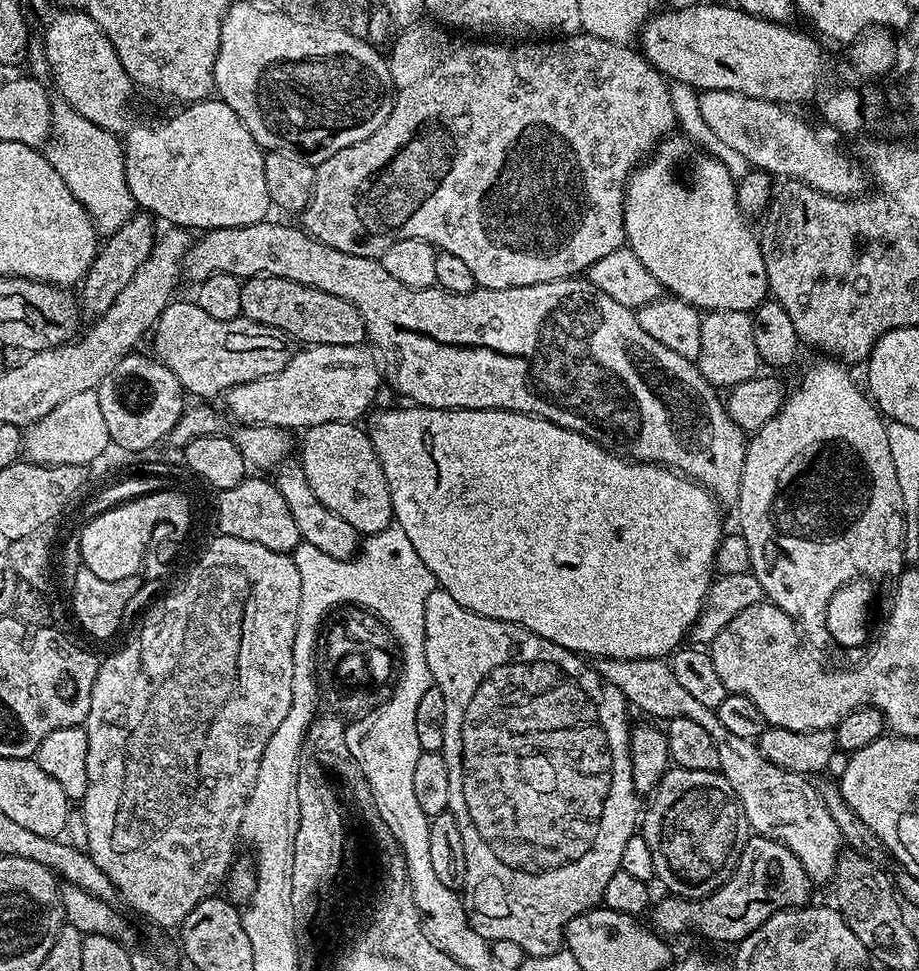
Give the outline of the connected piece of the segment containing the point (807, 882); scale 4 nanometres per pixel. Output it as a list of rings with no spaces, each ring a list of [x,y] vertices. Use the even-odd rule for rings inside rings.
[[[752,834],[744,843],[740,860],[736,863],[736,871],[717,892],[711,892],[709,896],[704,896],[700,900],[685,900],[682,896],[665,895],[665,900],[660,900],[657,904],[655,901],[650,912],[650,917],[652,916],[650,924],[657,933],[668,938],[680,936],[683,932],[697,932],[708,940],[725,940],[729,946],[732,946],[747,938],[754,930],[758,930],[758,926],[762,926],[766,918],[779,912],[805,907],[811,901],[808,899],[812,896],[812,888],[814,881],[806,874],[806,870],[802,870],[802,862],[794,858],[789,848],[782,846],[776,840]]]

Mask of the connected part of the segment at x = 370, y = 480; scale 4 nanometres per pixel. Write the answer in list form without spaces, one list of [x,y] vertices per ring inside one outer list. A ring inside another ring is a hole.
[[[322,422],[322,426],[314,426],[303,433],[304,441],[298,444],[298,463],[310,482],[310,490],[314,490],[314,498],[326,506],[326,510],[334,510],[338,518],[343,518],[354,526],[354,530],[365,537],[372,536],[393,527],[394,517],[390,502],[390,486],[386,486],[386,474],[378,462],[378,454],[372,445],[372,437],[367,431],[360,429],[359,423]]]

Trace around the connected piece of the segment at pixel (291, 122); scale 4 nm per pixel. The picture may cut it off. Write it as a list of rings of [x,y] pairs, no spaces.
[[[229,3],[228,12],[224,15],[222,22],[221,44],[218,46],[217,60],[214,62],[213,82],[215,84],[215,95],[242,118],[242,126],[250,130],[254,142],[258,142],[260,147],[268,152],[298,152],[305,160],[311,162],[313,166],[326,162],[338,150],[346,150],[374,134],[390,118],[390,110],[396,101],[396,89],[392,87],[392,75],[388,69],[387,59],[376,48],[368,45],[367,39],[352,36],[340,28],[330,28],[323,24],[299,24],[296,20],[291,20],[288,16],[279,16],[277,12],[270,12],[266,8],[258,8],[255,3],[236,4]]]

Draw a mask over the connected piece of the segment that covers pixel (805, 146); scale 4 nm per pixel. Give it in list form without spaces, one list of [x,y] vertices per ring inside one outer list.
[[[708,91],[701,93],[699,97],[702,118],[708,124],[708,128],[712,129],[721,142],[736,150],[745,163],[750,162],[751,167],[778,178],[802,180],[828,196],[854,198],[867,189],[867,171],[855,159],[849,160],[842,152],[838,144],[840,134],[831,125],[824,124],[814,129],[790,114],[791,111],[781,104],[766,99],[750,98],[749,95],[738,94],[737,91]]]

